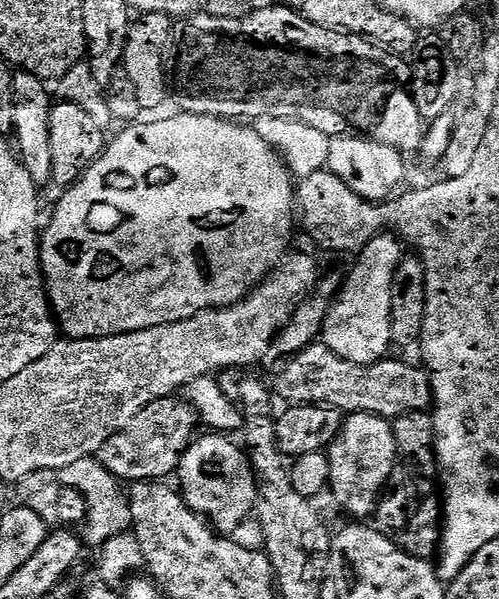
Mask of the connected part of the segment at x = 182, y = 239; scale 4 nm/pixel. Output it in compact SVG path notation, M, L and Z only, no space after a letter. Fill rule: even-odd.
M178 113L175 117L162 117L159 121L143 120L141 123L127 124L123 128L122 134L118 138L111 140L102 154L87 167L81 179L75 185L69 186L66 193L58 201L58 206L54 209L54 214L48 217L44 225L44 232L40 237L40 248L42 250L42 275L46 279L46 291L52 306L52 312L60 326L61 332L67 338L77 339L79 337L110 337L113 333L131 333L132 331L144 331L148 327L160 327L168 323L183 321L189 317L194 317L197 313L204 313L209 309L223 309L226 305L235 305L238 301L243 301L251 291L262 284L267 275L278 266L278 262L287 256L291 248L290 240L294 237L294 225L296 229L296 181L281 154L274 150L250 125L237 125L234 121L225 121L222 117L209 117L206 113Z

